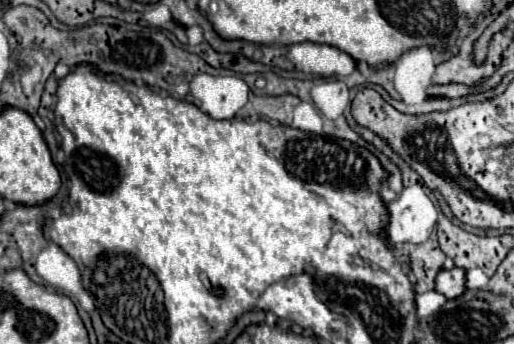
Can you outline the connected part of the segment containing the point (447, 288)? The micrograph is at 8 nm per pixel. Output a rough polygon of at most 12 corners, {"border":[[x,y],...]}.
{"border":[[462,268],[440,270],[434,290],[448,300],[466,290]]}

